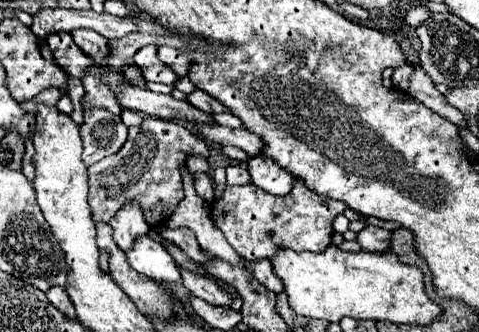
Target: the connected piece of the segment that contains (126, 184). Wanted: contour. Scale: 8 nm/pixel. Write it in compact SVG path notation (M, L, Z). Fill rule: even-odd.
M144 119L142 125L130 127L122 149L88 169L88 203L92 207L92 219L110 221L118 209L124 207L124 203L136 201L144 213L152 213L152 229L160 227L160 223L164 225L184 197L178 165L192 153L208 157L208 147L202 137L194 135L194 131L188 131L180 123L166 119Z

